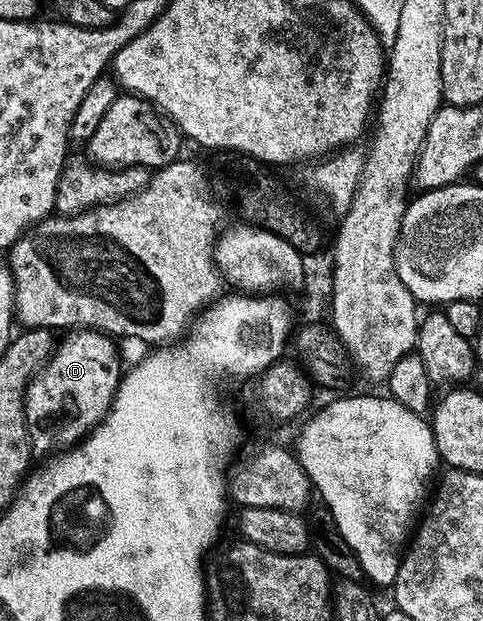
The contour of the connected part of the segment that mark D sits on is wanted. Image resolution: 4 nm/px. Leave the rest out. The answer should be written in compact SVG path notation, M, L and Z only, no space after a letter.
M75 328L60 338L63 339L58 339L51 357L28 381L32 382L27 390L22 391L23 417L30 447L36 455L51 456L80 445L107 413L121 377L116 343L102 330Z

